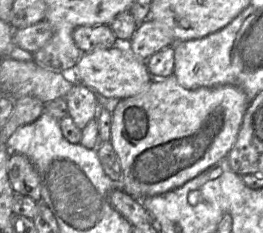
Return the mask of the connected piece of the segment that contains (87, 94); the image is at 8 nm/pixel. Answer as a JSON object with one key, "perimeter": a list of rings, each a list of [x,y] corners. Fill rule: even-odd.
{"perimeter":[[[75,82],[69,93],[65,96],[69,116],[82,131],[86,125],[97,118],[99,103],[93,90],[80,82]]]}

